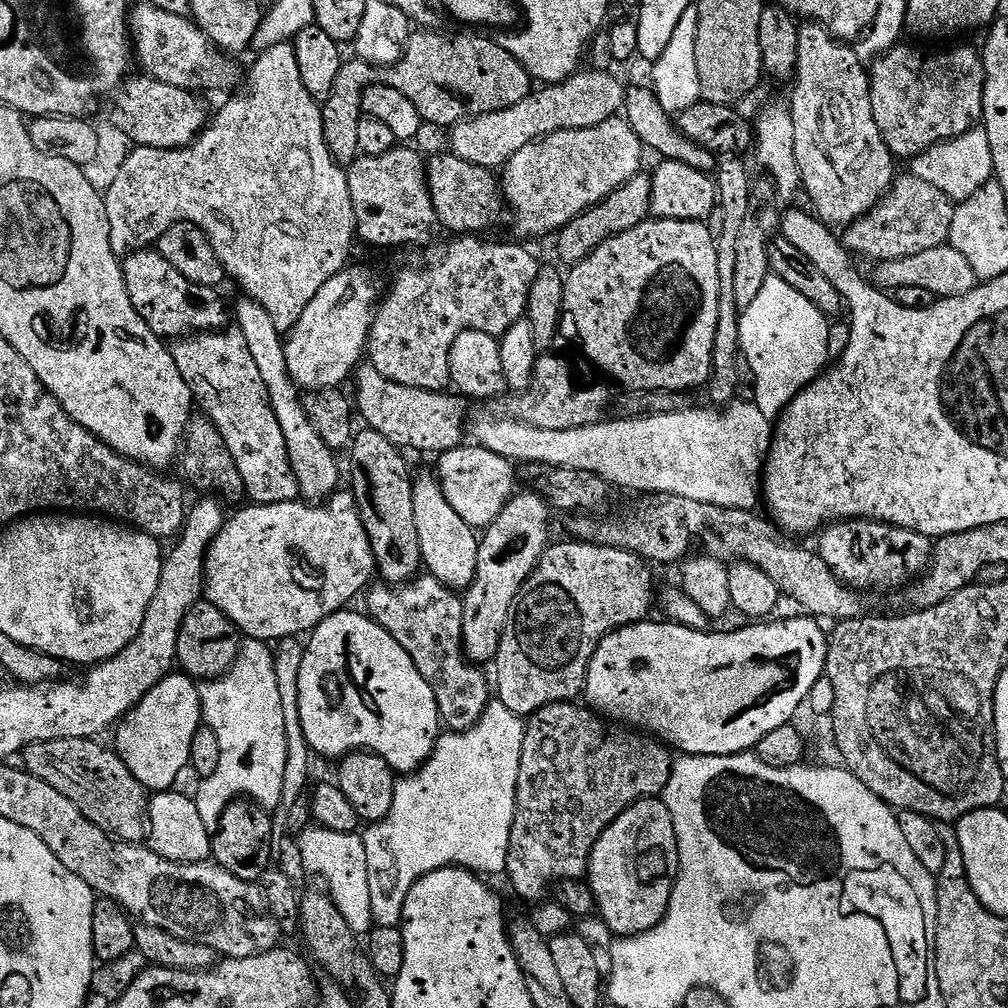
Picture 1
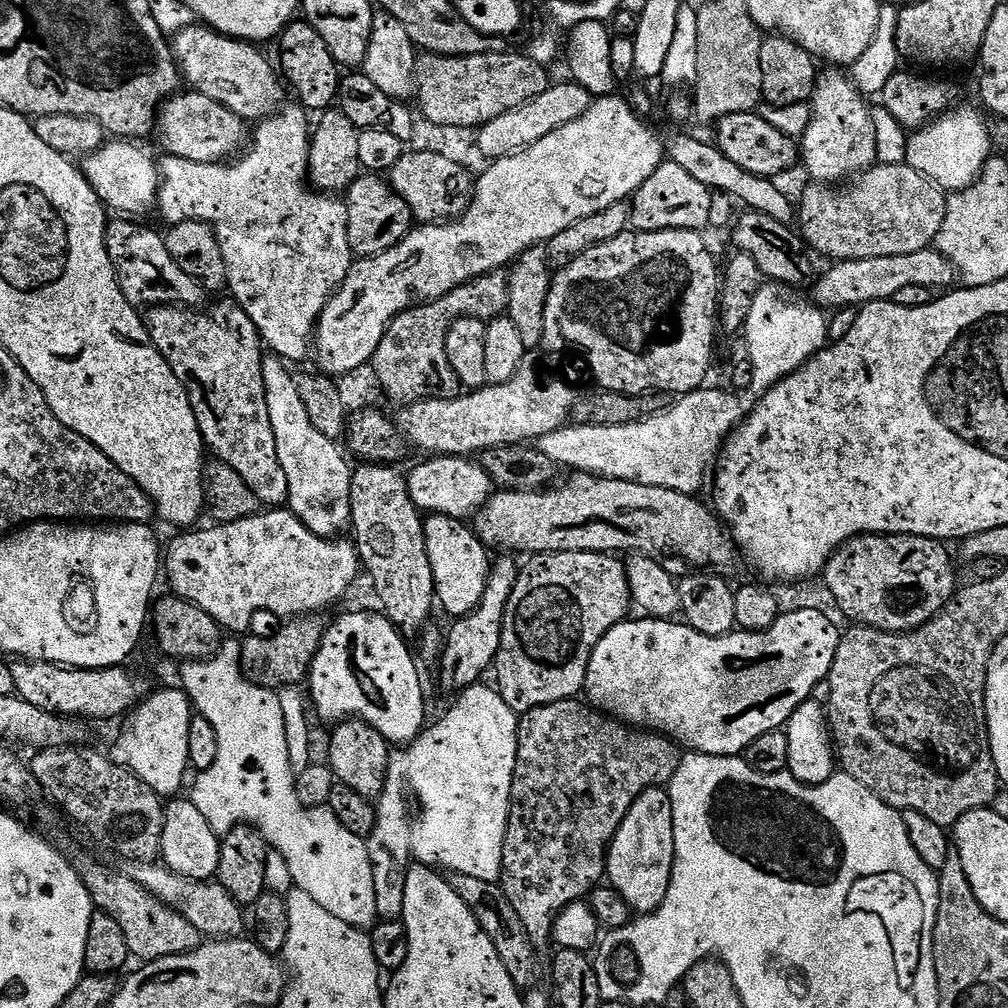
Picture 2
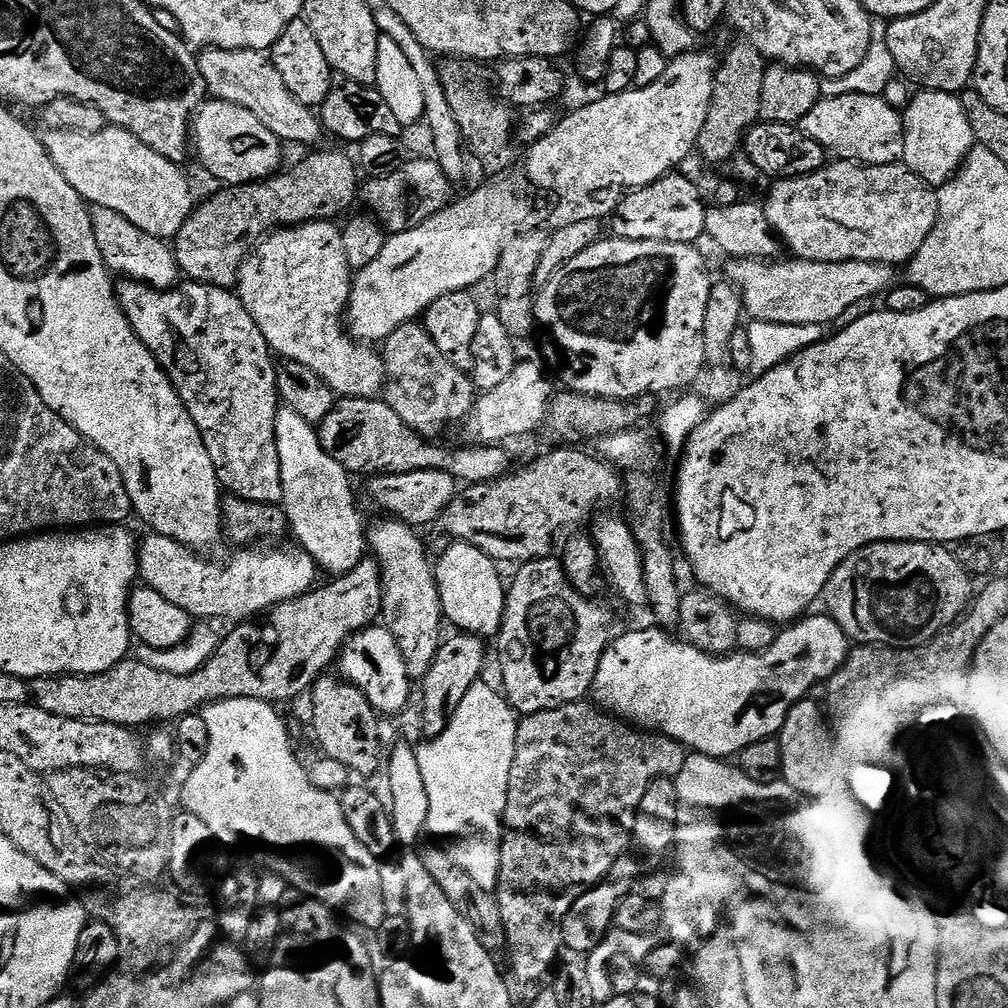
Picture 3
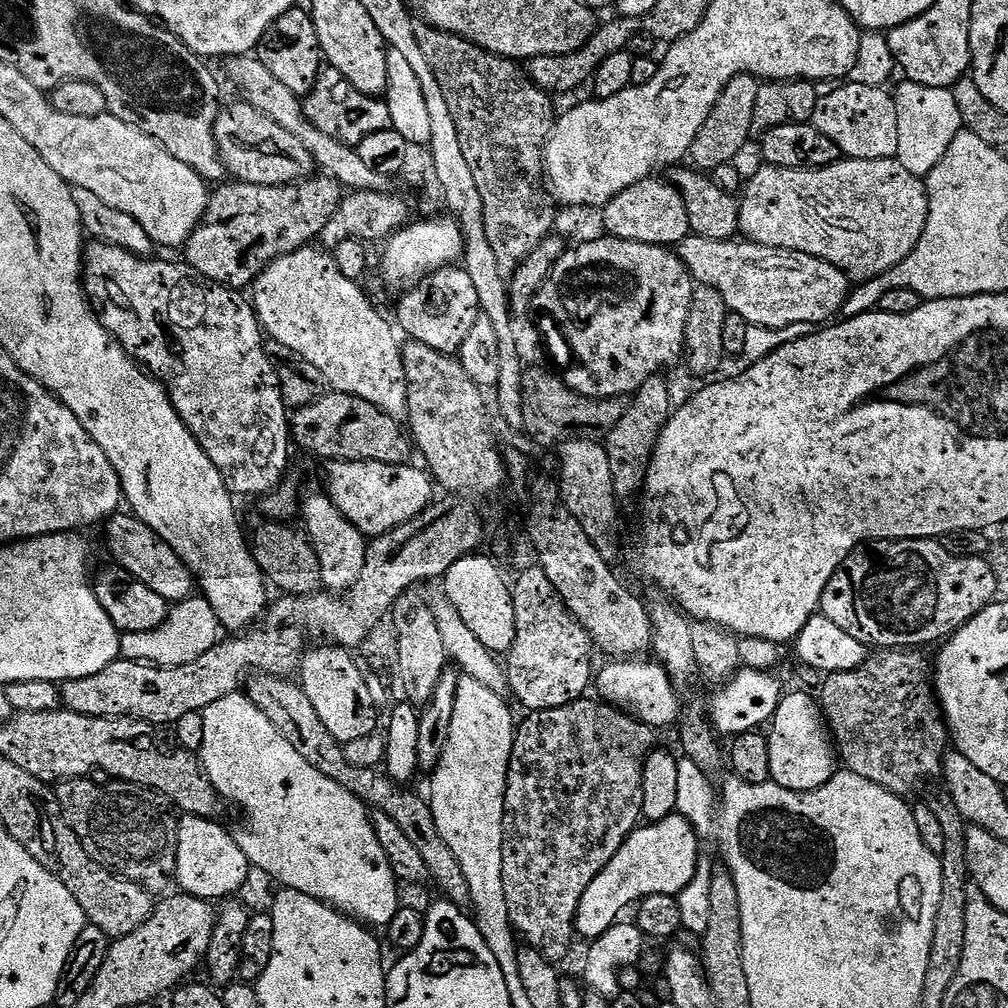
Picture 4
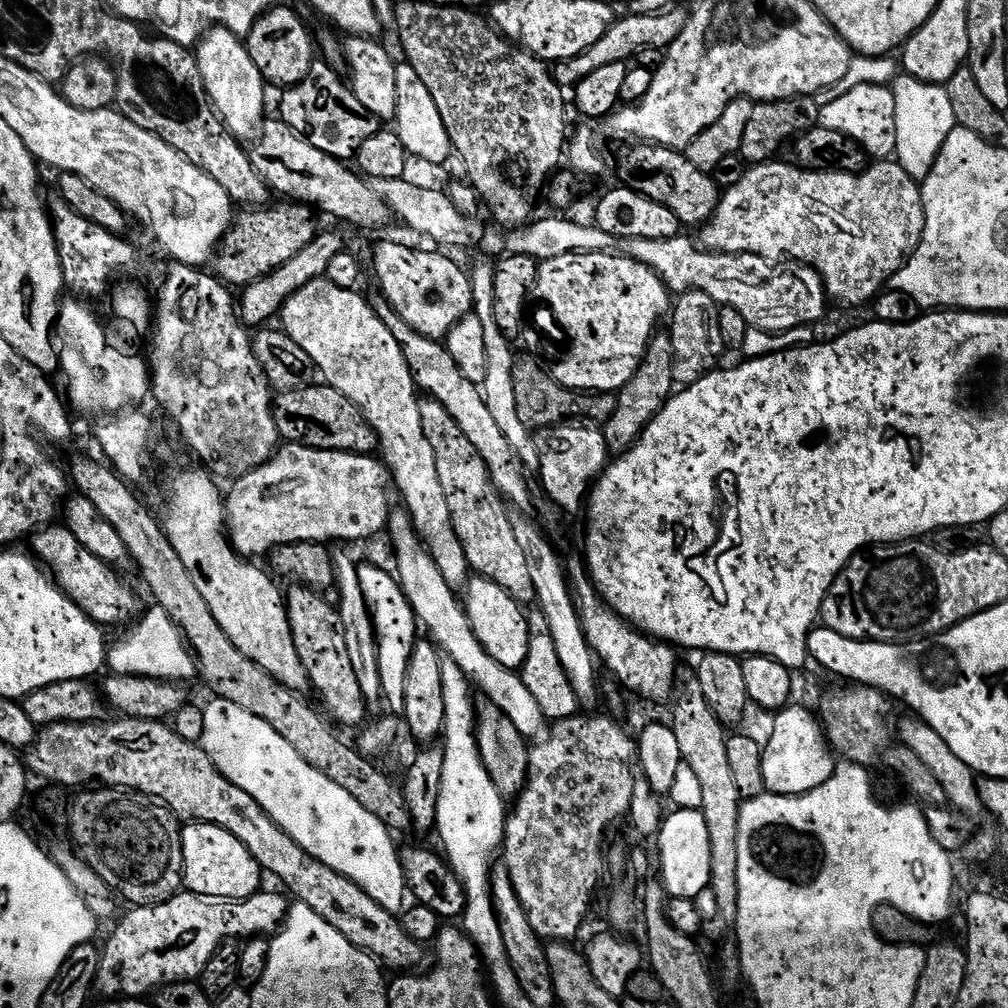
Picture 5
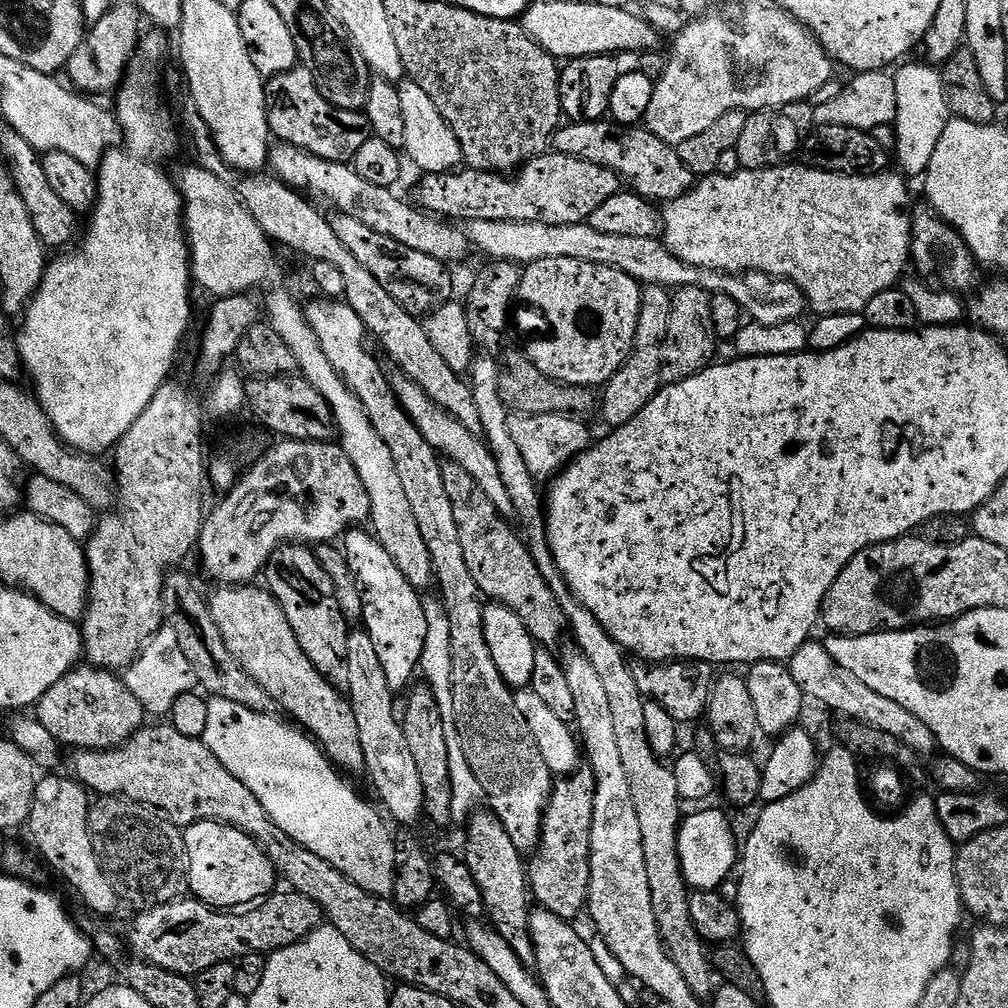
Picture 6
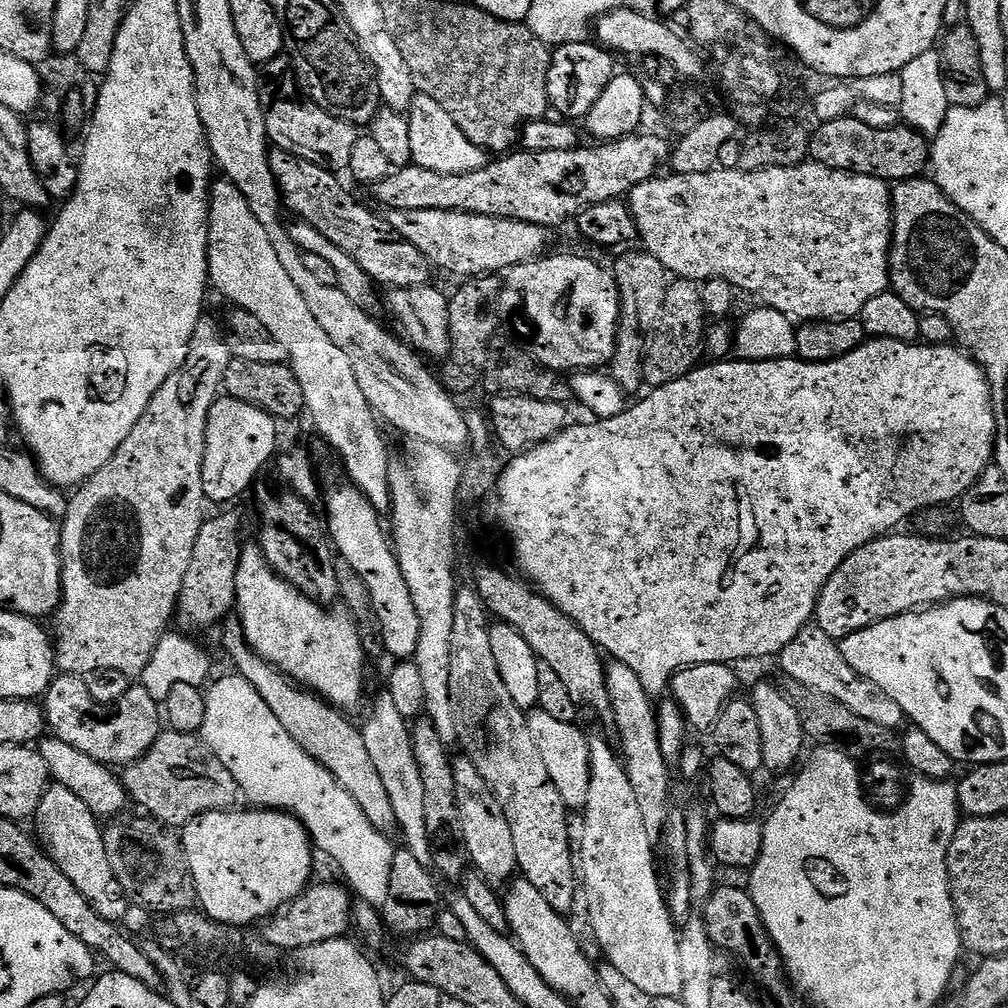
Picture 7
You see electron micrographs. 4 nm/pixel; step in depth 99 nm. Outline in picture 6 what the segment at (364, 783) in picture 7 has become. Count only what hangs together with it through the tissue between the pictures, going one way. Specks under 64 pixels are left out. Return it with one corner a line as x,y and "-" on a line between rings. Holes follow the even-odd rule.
264,586
220,587
224,588
210,596
208,608
222,633
222,642
226,642
226,650
238,658
238,666
242,666
242,670
246,670
246,674
266,690
275,707
277,704
282,711
293,716
297,720
293,721
318,741
333,765
360,772
365,767
362,743
349,697
318,674
314,662
306,658
306,650
298,646
298,638
294,638
294,630
290,622
286,622
282,606
278,606

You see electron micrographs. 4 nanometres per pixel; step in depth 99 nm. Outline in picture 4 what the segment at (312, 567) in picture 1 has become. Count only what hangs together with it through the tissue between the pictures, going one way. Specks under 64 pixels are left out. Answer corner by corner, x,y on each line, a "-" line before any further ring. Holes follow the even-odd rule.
121,510
103,525
108,535
108,548
119,567
126,569
138,582
150,586
154,594
162,594
169,602
190,600
194,596
194,577
191,570
184,565
184,560
167,542
150,526
143,524
139,518

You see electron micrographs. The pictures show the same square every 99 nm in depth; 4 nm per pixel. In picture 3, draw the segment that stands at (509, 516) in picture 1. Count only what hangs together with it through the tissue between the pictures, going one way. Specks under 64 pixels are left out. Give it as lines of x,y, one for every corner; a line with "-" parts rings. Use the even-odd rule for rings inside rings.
457,631
456,636
452,636
443,641
438,650
438,654
434,658
434,662
430,666
430,670
424,676
422,683
418,688
418,696
420,692
420,724
424,727
424,736
435,738
442,734
442,730
450,722
450,718
454,718
454,710
458,710
462,698
466,698
466,690
470,690
470,686
474,686
481,679
480,671
484,668
484,644
485,641
471,632

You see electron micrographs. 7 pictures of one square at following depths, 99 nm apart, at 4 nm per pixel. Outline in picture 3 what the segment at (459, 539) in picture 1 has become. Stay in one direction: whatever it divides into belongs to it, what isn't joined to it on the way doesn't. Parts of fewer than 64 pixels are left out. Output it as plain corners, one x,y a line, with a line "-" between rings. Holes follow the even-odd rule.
452,542
449,545
440,561
437,559
434,564
444,619
449,625
453,624
453,629
471,632
481,638
495,637
502,626
506,606
506,580
496,569
499,568
497,561
473,544

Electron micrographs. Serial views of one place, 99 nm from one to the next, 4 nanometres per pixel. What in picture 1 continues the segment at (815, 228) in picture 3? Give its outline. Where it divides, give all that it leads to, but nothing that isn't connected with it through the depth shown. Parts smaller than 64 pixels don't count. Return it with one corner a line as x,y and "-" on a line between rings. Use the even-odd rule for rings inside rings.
911,174
903,176
893,183
876,207
843,229
842,239
849,252
879,262
910,258
910,254
922,254
922,250
934,250
949,243
950,226
956,213
953,201
938,186
930,186
930,182
922,182
922,178

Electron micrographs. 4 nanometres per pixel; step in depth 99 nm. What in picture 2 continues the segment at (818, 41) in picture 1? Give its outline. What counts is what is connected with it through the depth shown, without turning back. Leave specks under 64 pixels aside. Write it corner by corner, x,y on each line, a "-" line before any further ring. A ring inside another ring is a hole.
828,66
825,69
825,72
823,69
817,75
816,88
810,99
812,120
802,137
802,164
803,167
808,167
813,181
836,186
841,182
851,181
877,163
875,126
872,121
873,109
868,108
869,101
856,89
851,75
840,66

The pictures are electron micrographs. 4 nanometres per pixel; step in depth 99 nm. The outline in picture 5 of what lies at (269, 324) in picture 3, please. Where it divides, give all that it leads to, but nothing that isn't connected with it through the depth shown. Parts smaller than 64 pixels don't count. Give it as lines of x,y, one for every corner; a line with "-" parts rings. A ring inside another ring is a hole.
327,278
310,282
302,286
302,290
298,290
284,303
282,330
290,338
294,338
294,342
298,342
298,346
302,346
306,354
310,354
323,383
338,390
338,394
346,394
346,398
350,398
350,402
358,406
366,422
370,422
376,435
382,463
390,473
391,483
399,499
400,496
404,499
403,507
411,516
412,525
416,527
417,534
423,540
428,553
434,558
442,578
446,578
450,587
457,590
463,589
470,579
466,550
452,525
450,506
446,503
442,482
438,482
438,465
434,458
434,446
430,446
430,441
426,438
426,430
422,430
421,397
418,395
416,380
402,354
402,346
394,339
394,334
390,334
386,322
382,322
382,318
374,314
371,303
367,299
363,300
360,294
356,290
342,290

